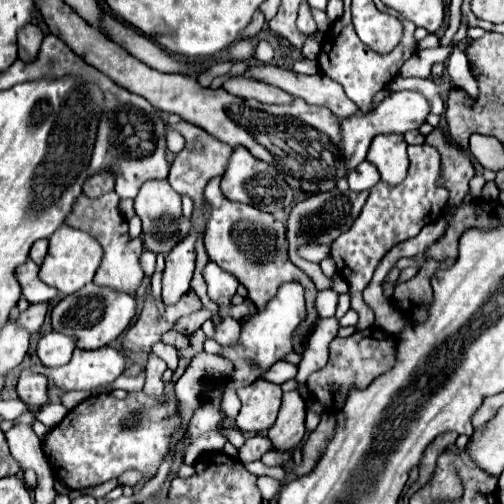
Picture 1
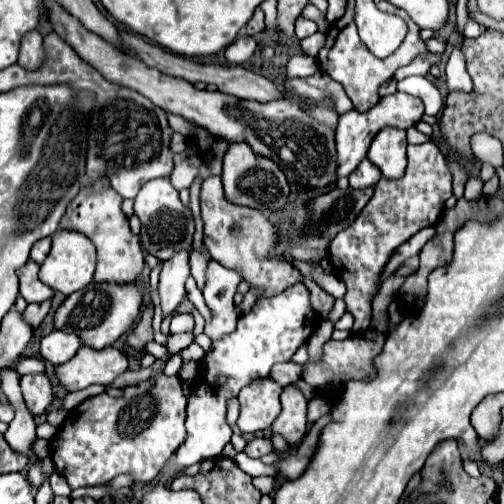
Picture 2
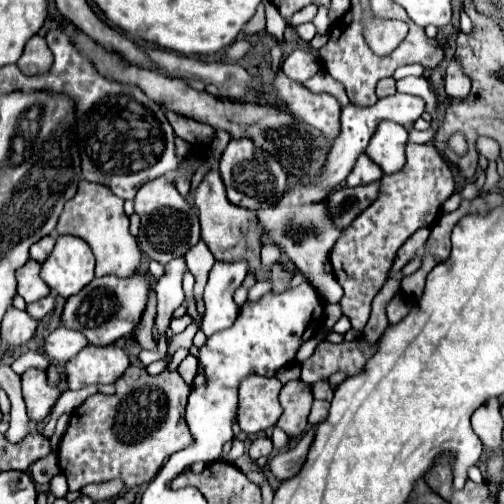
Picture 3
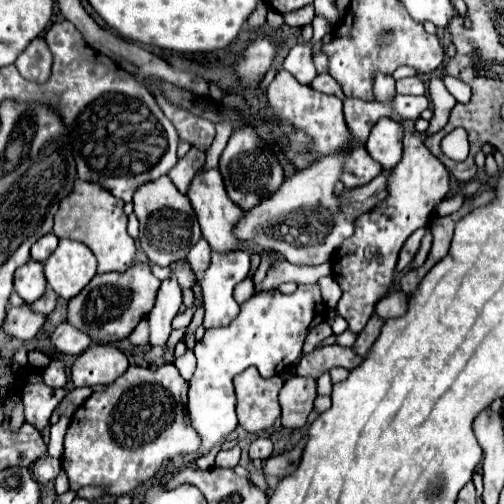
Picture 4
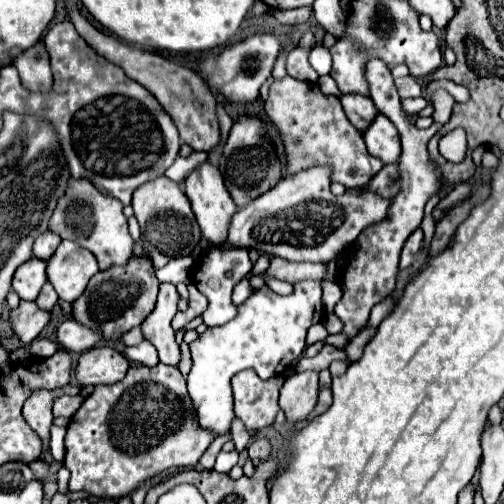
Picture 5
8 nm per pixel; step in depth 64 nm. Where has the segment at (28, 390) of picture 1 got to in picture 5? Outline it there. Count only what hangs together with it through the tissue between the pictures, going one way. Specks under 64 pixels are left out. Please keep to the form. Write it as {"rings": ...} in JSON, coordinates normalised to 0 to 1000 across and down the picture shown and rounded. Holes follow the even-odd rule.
{"rings":[[[143,762],[109,772],[109,774],[71,774],[63,778],[63,786],[56,786],[56,794],[48,798],[48,813],[44,813],[44,825],[48,833],[71,853],[71,861],[91,877],[99,869],[99,845],[103,845],[103,802],[111,794],[111,786],[123,786],[127,782],[155,784],[161,768]]]}

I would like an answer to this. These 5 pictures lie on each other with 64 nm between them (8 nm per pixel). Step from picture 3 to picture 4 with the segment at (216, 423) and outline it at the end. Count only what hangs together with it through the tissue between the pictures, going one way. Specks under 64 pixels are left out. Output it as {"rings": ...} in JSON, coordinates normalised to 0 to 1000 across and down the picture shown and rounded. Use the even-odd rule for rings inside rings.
{"rings":[[[595,563],[583,583],[560,583],[548,575],[504,583],[476,607],[476,623],[456,647],[409,655],[405,671],[389,679],[385,690],[393,726],[377,754],[369,806],[377,841],[401,869],[401,881],[389,897],[381,897],[381,905],[353,905],[349,913],[341,913],[329,925],[325,940],[345,940],[389,909],[409,905],[472,845],[464,817],[464,746],[496,726],[508,726],[520,750],[540,750],[591,722],[611,655],[619,651],[619,643],[631,643],[643,631],[647,619],[639,611],[631,563]]]}

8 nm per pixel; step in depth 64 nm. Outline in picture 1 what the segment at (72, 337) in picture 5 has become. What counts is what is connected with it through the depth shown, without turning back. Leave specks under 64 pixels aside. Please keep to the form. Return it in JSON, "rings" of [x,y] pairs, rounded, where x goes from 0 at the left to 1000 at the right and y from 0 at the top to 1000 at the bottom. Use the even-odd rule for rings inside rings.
{"rings":[[[99,659],[79,671],[71,702],[75,702],[83,726],[115,730],[115,726],[127,726],[139,718],[147,690],[151,690],[147,671],[119,663],[119,659]]]}

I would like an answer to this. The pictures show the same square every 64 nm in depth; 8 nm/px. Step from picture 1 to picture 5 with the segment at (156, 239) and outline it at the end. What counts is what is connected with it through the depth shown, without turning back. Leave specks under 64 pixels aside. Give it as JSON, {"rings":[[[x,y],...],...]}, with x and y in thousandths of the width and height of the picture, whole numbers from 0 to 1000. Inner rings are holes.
{"rings":[[[317,349],[317,353],[298,357],[294,365],[282,365],[266,381],[262,413],[266,413],[266,429],[282,456],[286,496],[290,496],[294,512],[302,516],[306,532],[329,528],[341,512],[377,508],[381,496],[393,488],[401,464],[397,464],[393,440],[385,433],[385,421],[377,413],[377,397],[357,377],[357,369],[349,361],[341,361],[337,353]]]}

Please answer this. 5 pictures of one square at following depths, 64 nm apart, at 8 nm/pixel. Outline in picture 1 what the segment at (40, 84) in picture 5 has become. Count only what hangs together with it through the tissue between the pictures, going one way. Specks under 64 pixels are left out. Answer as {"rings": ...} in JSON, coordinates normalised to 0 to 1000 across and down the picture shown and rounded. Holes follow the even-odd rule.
{"rings":[[[52,48],[48,56],[40,56],[40,63],[36,63],[36,111],[52,123],[67,119],[75,99],[79,99],[83,75],[87,75],[87,67],[71,48]]]}

